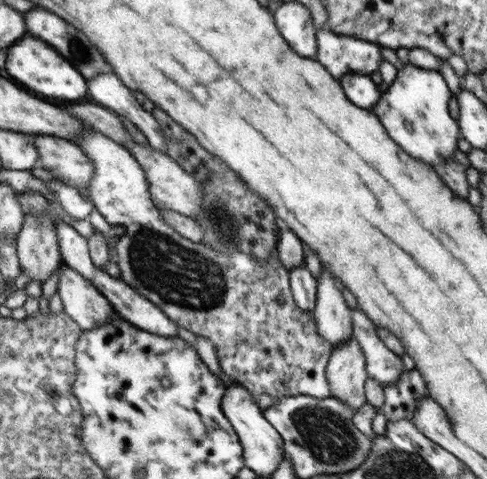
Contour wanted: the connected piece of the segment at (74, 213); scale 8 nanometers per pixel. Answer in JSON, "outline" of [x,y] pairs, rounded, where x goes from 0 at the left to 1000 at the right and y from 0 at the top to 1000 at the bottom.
{"outline":[[[113,370],[94,382],[94,390],[113,405],[129,441],[146,457],[179,459],[183,447],[197,436],[193,424],[187,418],[175,418],[156,390],[133,386]]]}

